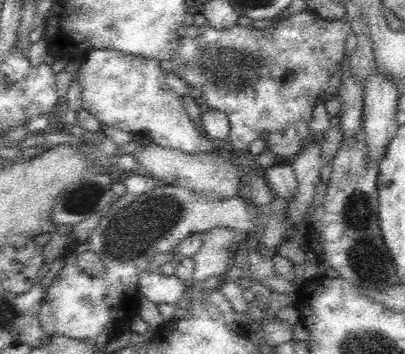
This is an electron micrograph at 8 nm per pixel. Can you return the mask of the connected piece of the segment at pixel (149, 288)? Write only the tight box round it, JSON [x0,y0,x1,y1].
[138,271,190,304]

